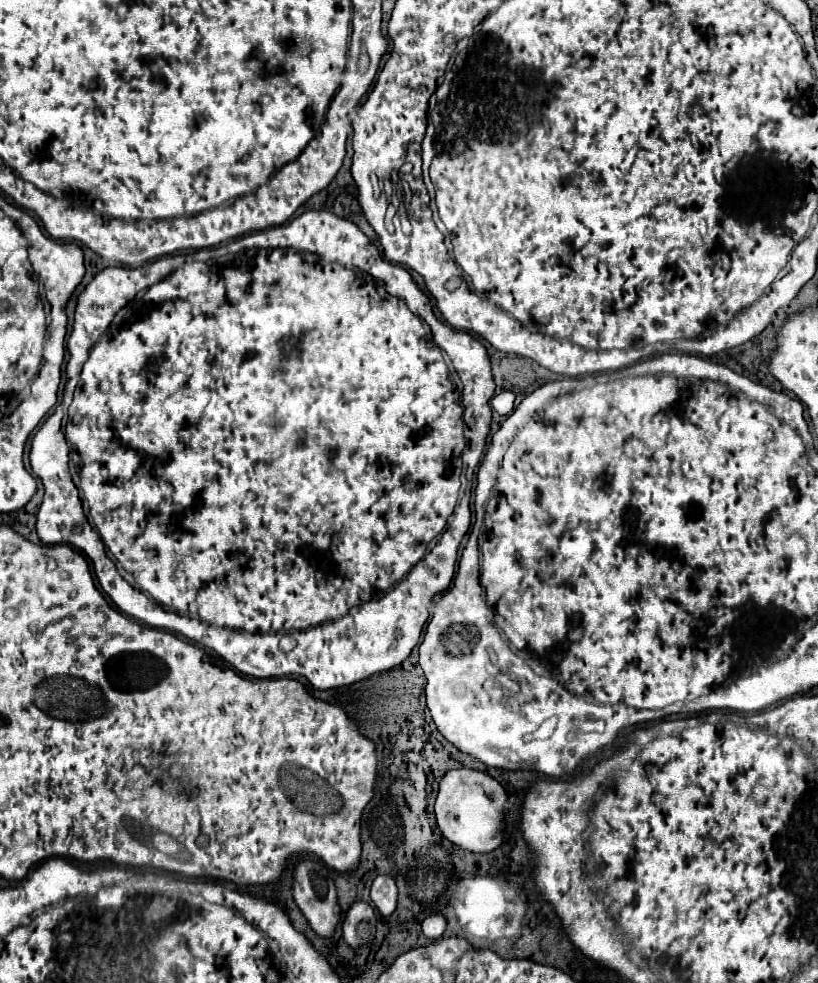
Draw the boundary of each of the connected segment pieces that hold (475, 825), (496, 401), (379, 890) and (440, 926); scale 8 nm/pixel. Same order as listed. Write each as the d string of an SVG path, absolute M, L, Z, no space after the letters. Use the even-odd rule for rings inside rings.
M453 769L439 783L435 815L445 839L471 853L489 853L503 841L503 815L507 811L505 789L487 773L475 769Z
M501 391L499 395L495 395L491 399L491 407L499 413L499 415L509 415L513 411L513 401L515 401L515 393L513 391Z
M379 875L375 877L371 885L371 901L379 909L383 917L389 917L395 911L397 905L397 885L391 875Z
M429 915L423 923L423 935L429 937L429 939L439 939L445 931L445 925L447 925L447 919L443 915Z

